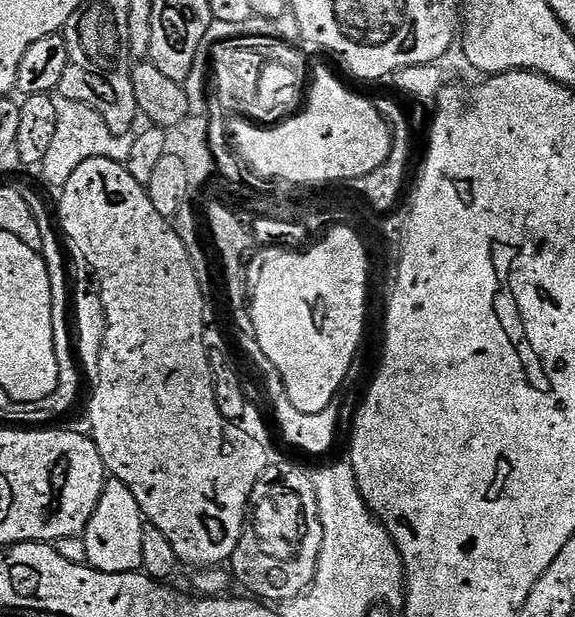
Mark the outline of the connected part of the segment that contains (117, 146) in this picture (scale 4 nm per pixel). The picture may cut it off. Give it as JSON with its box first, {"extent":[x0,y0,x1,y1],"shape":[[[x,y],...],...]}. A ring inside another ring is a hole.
{"extent":[39,92,134,192],"shape":[[[60,92],[53,94],[53,103],[55,104],[55,136],[51,139],[51,149],[47,151],[47,156],[39,167],[39,173],[45,177],[46,184],[53,189],[53,192],[60,192],[67,184],[67,180],[71,180],[71,172],[75,172],[75,168],[79,168],[79,164],[83,164],[86,160],[106,158],[122,164],[128,163],[134,139],[132,133],[111,132],[103,116],[95,112],[95,108],[87,108],[87,104],[67,100],[67,96],[63,96]]]}

